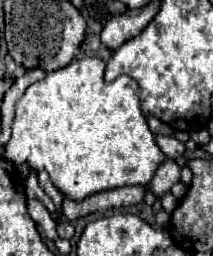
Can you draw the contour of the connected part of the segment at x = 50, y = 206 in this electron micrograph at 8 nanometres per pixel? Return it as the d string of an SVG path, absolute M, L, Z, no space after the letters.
M34 169L31 170L30 175L25 182L25 192L28 199L35 197L39 199L50 212L52 219L55 222L58 222L59 216L56 212L56 207L47 194L40 188L37 179L37 172Z

